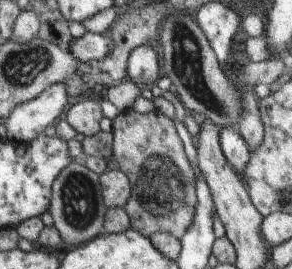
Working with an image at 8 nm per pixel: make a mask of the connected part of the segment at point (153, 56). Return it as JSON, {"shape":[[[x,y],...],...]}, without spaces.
{"shape":[[[143,45],[137,47],[128,60],[128,76],[140,87],[155,85],[160,79],[159,49]]]}

